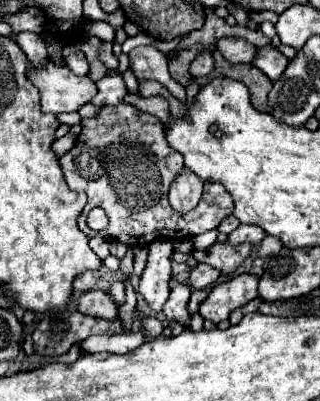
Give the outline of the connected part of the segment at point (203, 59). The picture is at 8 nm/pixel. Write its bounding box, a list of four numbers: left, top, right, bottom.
[189,52,213,78]

